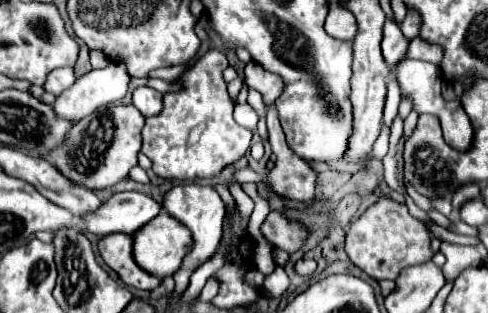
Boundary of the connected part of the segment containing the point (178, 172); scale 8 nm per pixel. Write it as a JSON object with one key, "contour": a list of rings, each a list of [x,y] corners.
{"contour":[[[209,50],[181,74],[185,88],[177,94],[165,94],[163,110],[147,118],[141,152],[153,162],[157,176],[167,180],[215,178],[247,154],[253,134],[233,120],[233,102],[221,76],[225,68],[225,54],[221,50]]]}

